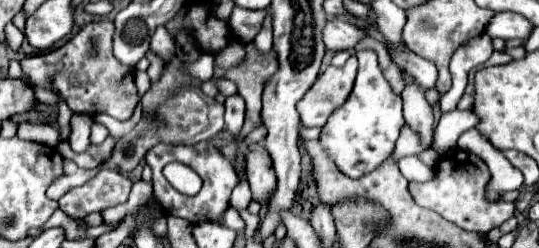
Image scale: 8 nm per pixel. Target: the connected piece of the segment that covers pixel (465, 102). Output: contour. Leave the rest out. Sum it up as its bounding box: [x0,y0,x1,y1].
[458,74,474,110]

